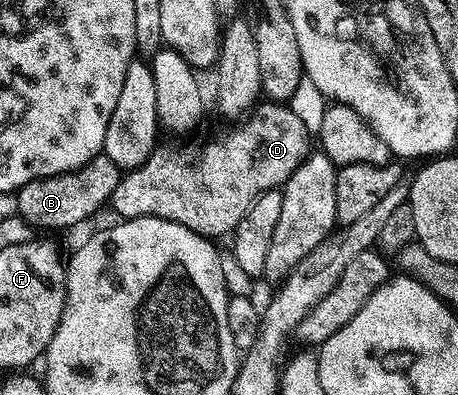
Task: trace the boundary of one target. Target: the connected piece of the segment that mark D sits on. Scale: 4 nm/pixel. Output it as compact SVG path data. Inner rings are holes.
M264 100L259 103L239 123L233 134L228 135L224 142L212 142L200 154L196 166L188 162L179 162L168 150L157 148L150 157L137 168L127 171L121 177L118 188L112 193L111 209L120 213L121 219L126 218L161 218L174 224L182 224L190 228L190 232L201 234L203 238L220 240L220 237L231 235L236 225L250 212L250 204L262 196L267 190L279 190L284 183L302 164L310 153L308 138L310 131L298 116L286 104Z

